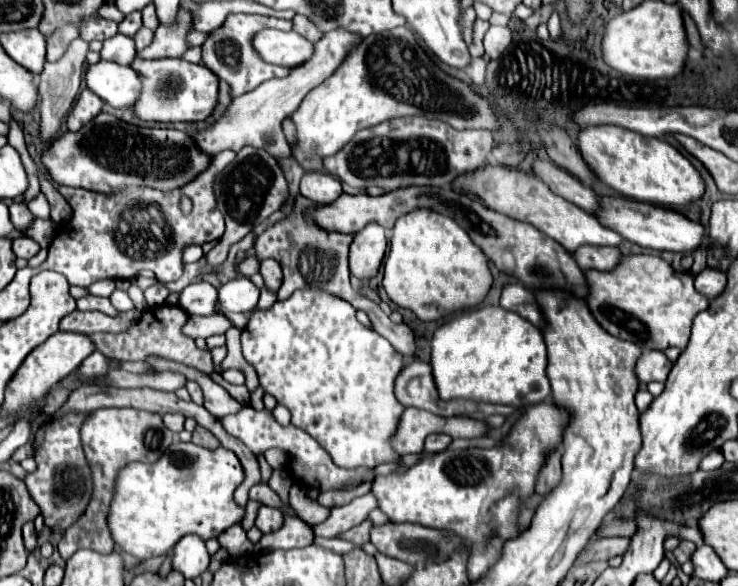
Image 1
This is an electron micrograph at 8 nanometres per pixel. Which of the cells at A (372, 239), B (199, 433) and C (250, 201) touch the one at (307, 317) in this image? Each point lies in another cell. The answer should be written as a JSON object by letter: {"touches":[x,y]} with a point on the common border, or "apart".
{"A":"apart","B":"apart","C":"apart"}

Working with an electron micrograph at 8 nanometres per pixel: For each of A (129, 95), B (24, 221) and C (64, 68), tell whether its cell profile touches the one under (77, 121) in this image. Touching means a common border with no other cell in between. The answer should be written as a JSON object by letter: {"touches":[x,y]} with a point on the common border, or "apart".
{"A":{"touches":[95,94]},"B":"apart","C":{"touches":[71,107]}}

